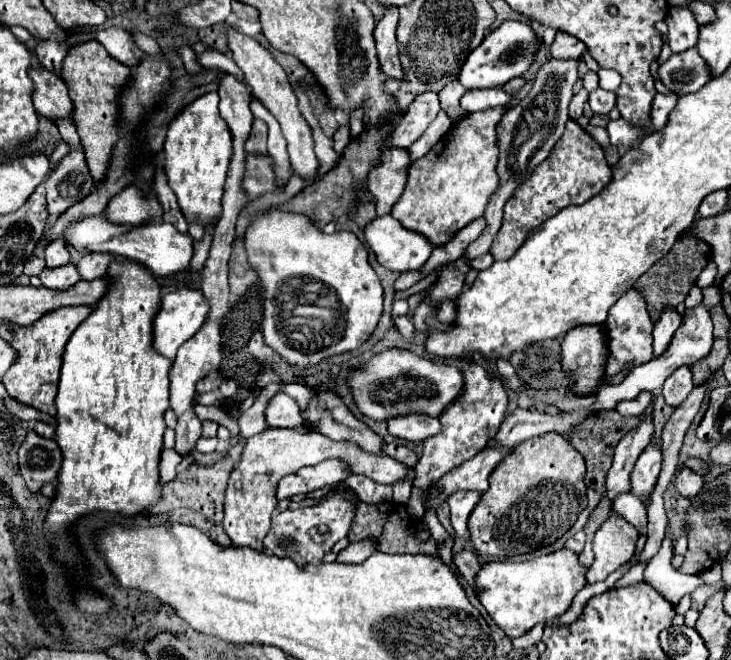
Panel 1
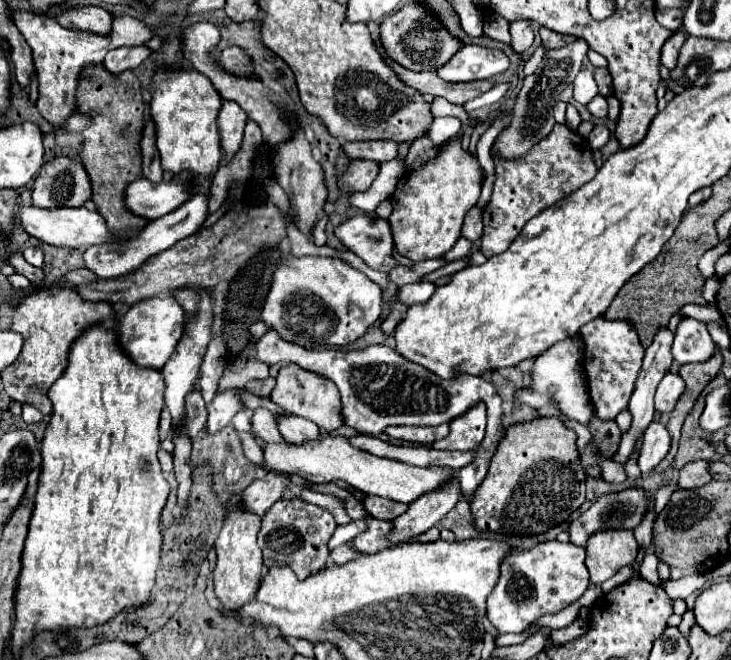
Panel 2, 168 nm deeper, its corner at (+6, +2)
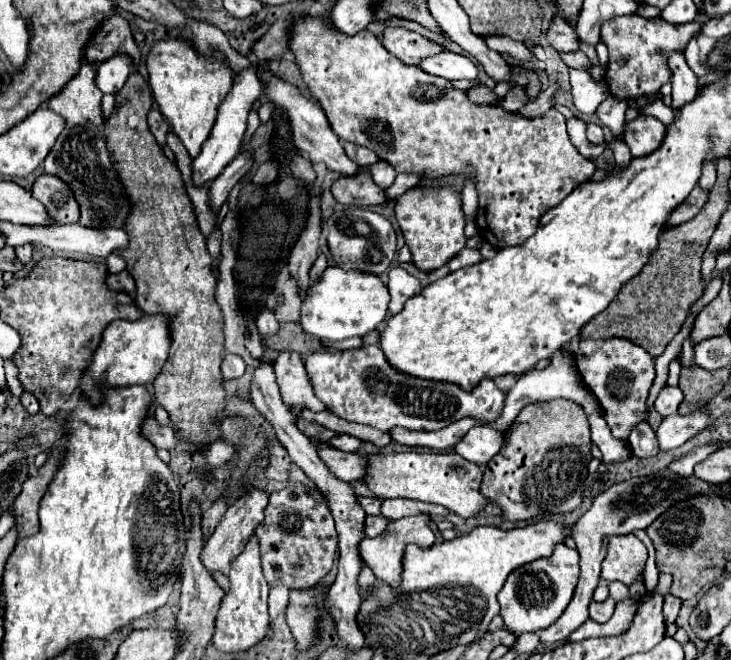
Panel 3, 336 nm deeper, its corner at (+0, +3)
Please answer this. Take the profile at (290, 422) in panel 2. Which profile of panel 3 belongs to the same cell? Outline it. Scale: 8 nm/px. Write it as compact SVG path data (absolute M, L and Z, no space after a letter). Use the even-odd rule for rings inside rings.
M316 440L314 446L316 446L316 452L320 454L320 460L328 466L328 470L332 470L332 474L336 474L336 478L344 478L344 482L354 482L362 478L364 464L366 464L364 456L336 450L322 440Z

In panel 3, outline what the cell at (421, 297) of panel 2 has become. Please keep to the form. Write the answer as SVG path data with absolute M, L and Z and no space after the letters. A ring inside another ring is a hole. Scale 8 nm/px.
M398 266L398 268L392 268L388 276L390 276L388 290L390 290L392 300L390 300L390 308L388 308L386 320L388 320L392 314L398 314L398 312L404 308L406 300L412 298L414 294L418 294L418 292L422 290L422 284L420 284L414 276L410 276L404 268L400 268L400 266Z

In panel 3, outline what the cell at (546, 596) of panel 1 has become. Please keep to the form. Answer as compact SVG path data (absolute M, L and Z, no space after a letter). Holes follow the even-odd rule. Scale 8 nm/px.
M566 544L556 546L552 556L538 558L536 562L528 562L528 566L520 566L520 570L514 570L498 594L500 616L506 628L510 632L522 634L538 632L554 624L572 600L578 576L580 576L580 554L576 548L568 548Z

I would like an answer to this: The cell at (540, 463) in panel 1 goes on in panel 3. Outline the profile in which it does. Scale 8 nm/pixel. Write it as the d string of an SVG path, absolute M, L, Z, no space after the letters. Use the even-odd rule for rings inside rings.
M550 400L526 406L506 430L500 452L486 464L480 494L484 494L488 502L496 504L502 510L502 518L510 522L534 520L542 514L552 516L572 512L582 506L584 480L588 476L588 462L592 460L590 444L588 420L578 404L570 400Z

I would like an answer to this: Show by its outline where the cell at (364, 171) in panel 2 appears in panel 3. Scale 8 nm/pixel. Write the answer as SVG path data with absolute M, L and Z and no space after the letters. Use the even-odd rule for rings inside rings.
M360 168L360 174L352 174L352 178L340 176L332 186L332 194L340 204L346 206L370 206L386 202L386 194L372 180L370 168Z

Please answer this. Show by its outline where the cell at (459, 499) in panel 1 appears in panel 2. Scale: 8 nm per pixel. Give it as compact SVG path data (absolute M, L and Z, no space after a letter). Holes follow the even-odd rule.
M268 329L258 339L254 349L246 347L246 353L248 355L254 353L260 361L268 365L296 363L304 369L310 369L312 373L318 373L334 381L342 399L344 423L364 435L380 435L390 425L434 427L440 423L450 423L452 419L466 413L474 405L484 403L488 411L486 437L477 449L476 459L456 472L462 491L466 493L474 493L476 487L482 483L490 460L502 439L502 399L496 393L494 385L484 381L482 377L458 375L458 379L440 379L438 375L432 375L424 367L418 367L408 359L400 359L400 355L386 345L370 345L358 351L341 351L326 346L304 349L296 343L284 341L274 329Z

